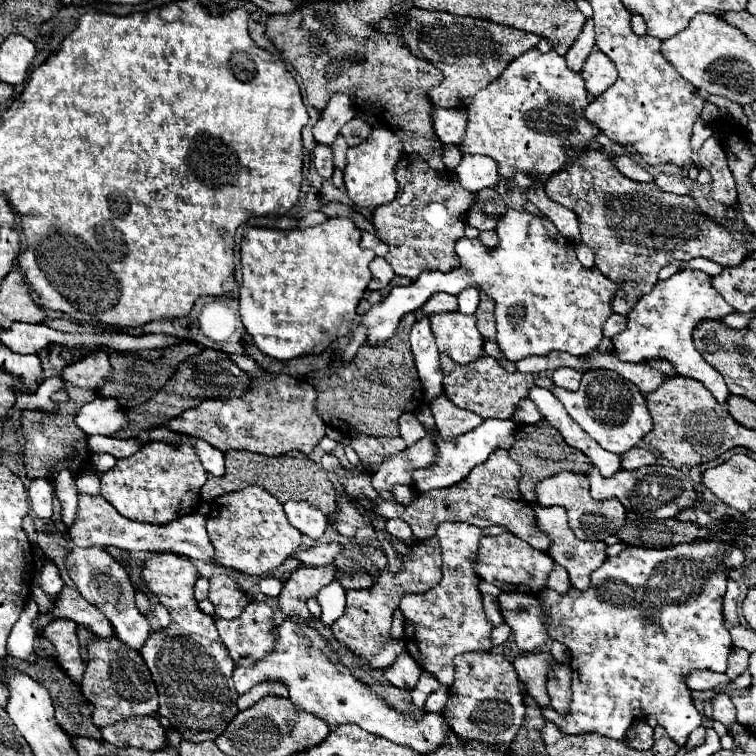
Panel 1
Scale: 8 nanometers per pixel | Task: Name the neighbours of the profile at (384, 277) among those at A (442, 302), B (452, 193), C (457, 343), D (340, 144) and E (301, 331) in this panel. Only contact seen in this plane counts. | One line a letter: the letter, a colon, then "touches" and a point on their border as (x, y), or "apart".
A: apart
B: touches (389, 265)
C: apart
D: apart
E: touches (370, 272)

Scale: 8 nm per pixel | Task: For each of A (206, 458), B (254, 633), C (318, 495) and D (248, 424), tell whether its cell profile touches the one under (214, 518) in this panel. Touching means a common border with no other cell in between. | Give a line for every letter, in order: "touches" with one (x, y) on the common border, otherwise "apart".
A: apart
B: apart
C: touches (246, 487)
D: apart

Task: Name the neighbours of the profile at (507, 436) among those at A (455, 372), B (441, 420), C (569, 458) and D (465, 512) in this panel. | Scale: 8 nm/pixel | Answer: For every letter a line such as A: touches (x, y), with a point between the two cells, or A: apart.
A: touches (497, 418)
B: touches (458, 435)
C: touches (513, 437)
D: touches (467, 474)

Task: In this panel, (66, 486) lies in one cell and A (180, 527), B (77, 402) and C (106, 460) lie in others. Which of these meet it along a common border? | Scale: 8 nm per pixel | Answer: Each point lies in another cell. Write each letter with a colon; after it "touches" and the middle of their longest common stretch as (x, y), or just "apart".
A: touches (76, 510)
B: touches (65, 469)
C: apart

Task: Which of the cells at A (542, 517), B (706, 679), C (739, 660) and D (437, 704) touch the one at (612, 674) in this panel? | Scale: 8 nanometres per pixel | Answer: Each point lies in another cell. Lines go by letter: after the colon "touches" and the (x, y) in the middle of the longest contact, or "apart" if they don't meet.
A: touches (589, 578)
B: touches (695, 670)
C: touches (726, 659)
D: apart

